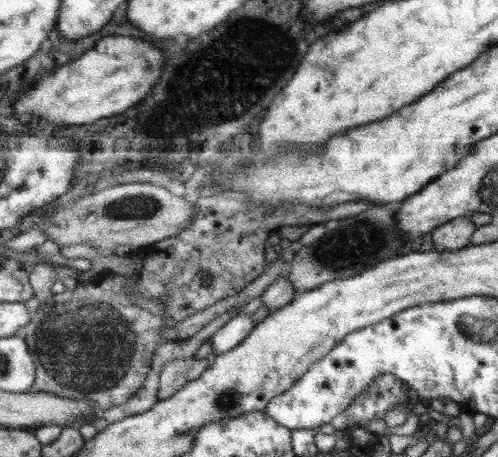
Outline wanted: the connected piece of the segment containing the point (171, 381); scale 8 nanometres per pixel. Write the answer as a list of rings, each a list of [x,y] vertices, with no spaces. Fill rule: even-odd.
[[[188,357],[186,359],[173,359],[162,366],[160,372],[160,390],[158,401],[167,400],[176,395],[186,384],[197,378],[208,368],[204,359]]]

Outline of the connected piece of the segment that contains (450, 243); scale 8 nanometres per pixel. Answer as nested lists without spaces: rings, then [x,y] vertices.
[[[468,216],[452,219],[434,228],[431,231],[434,249],[440,253],[467,247],[470,237],[477,227]]]

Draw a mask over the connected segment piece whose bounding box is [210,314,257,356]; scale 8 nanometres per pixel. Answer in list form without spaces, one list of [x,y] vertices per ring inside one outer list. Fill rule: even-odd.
[[[239,314],[234,316],[227,324],[224,324],[218,332],[211,336],[212,351],[216,356],[224,353],[237,344],[240,344],[256,327],[253,314]]]

